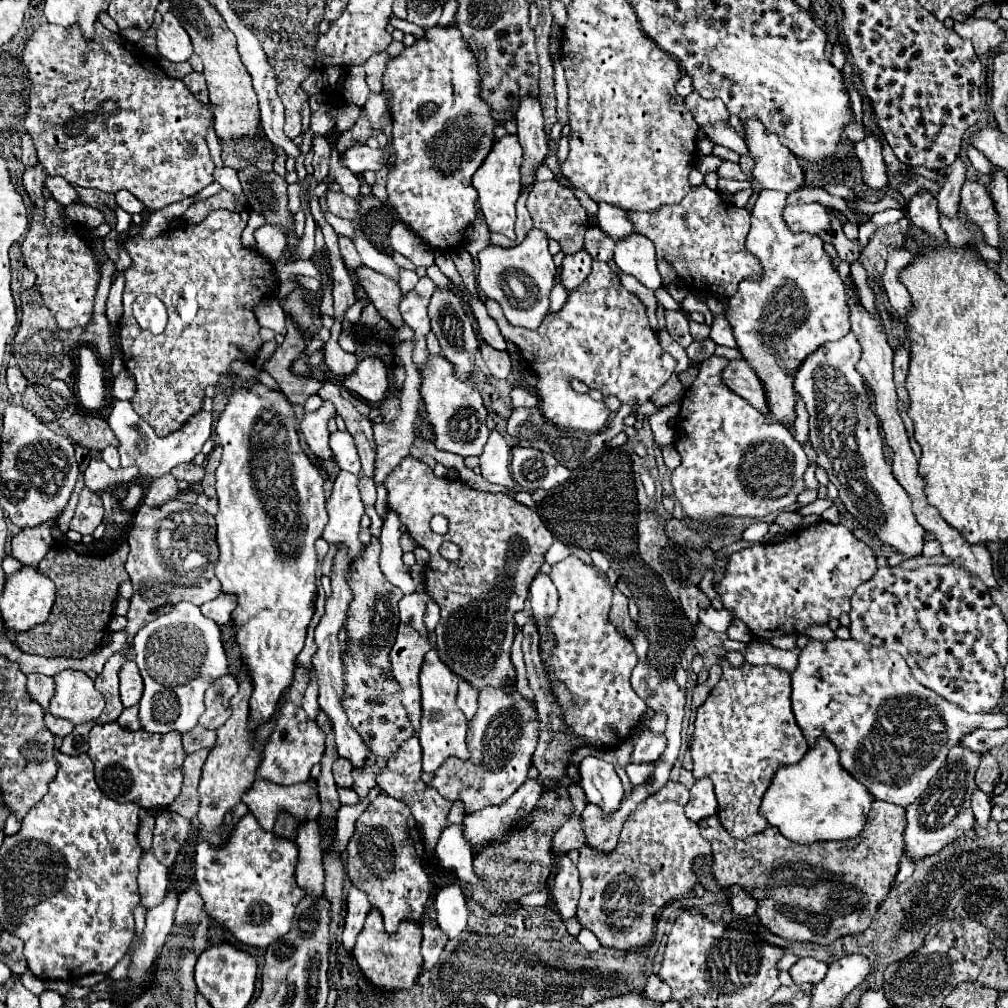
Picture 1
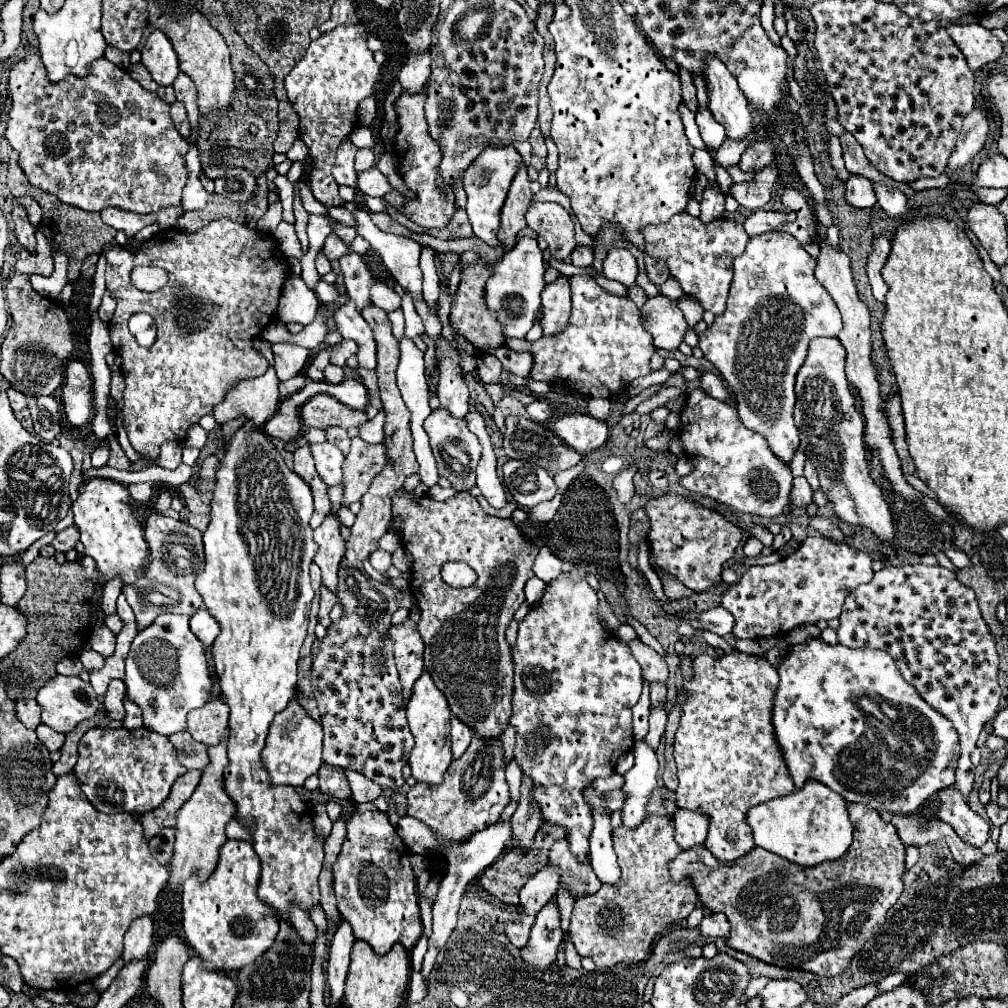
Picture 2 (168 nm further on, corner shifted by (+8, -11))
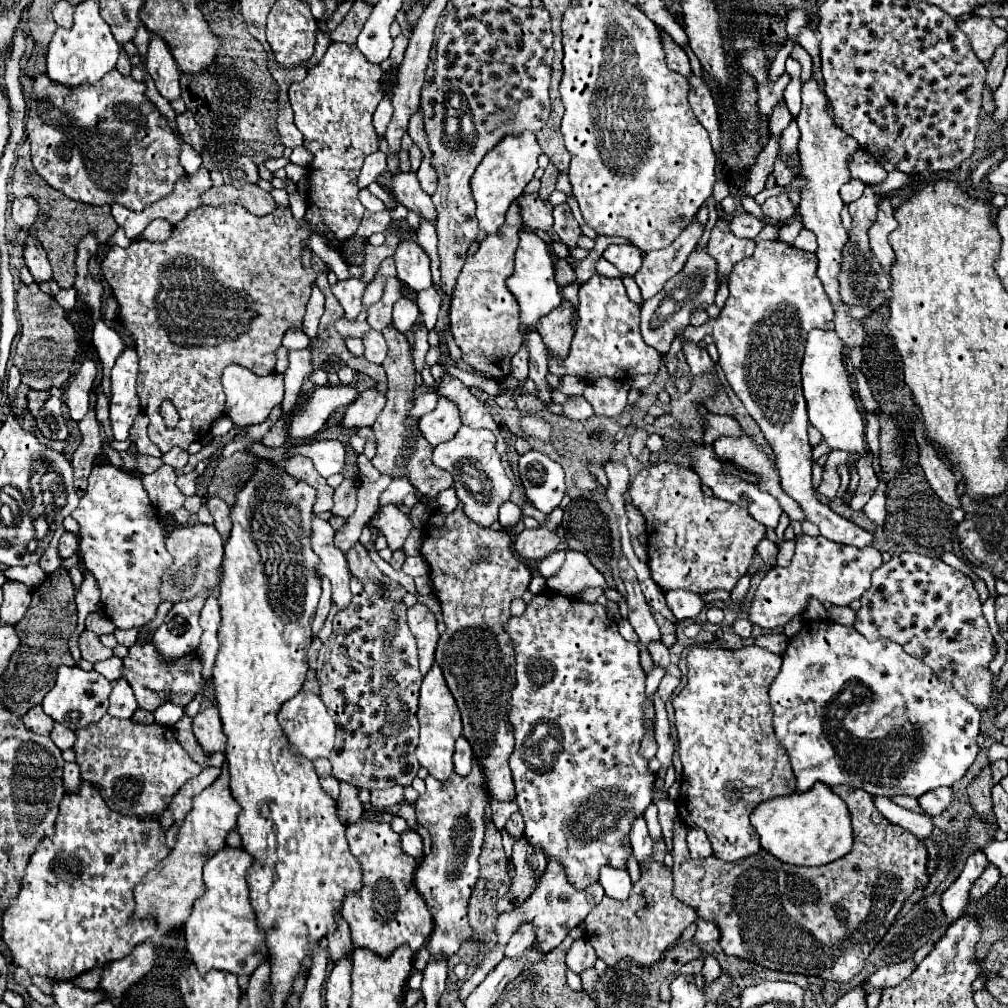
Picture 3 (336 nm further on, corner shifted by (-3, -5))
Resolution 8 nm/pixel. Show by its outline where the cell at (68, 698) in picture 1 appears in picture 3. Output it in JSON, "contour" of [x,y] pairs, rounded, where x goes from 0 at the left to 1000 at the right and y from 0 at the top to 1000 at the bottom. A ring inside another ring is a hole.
{"contour":[[[59,661],[55,681],[47,687],[41,700],[45,708],[49,708],[55,716],[63,716],[68,724],[78,724],[90,716],[96,716],[108,702],[108,688],[110,688],[110,677],[94,667],[94,665],[82,665],[78,661]]]}

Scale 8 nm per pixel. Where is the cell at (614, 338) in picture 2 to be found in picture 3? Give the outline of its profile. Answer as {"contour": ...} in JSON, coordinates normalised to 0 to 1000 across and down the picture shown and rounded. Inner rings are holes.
{"contour":[[[588,272],[574,286],[574,317],[566,347],[561,357],[555,357],[551,353],[545,355],[545,369],[551,373],[568,371],[582,379],[588,379],[592,375],[626,377],[632,371],[652,369],[656,351],[638,339],[638,333],[634,329],[634,308],[636,304],[624,298],[616,276]]]}

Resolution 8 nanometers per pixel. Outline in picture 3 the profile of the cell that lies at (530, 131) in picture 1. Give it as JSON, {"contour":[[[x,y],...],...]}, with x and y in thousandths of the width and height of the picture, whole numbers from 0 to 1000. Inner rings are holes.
{"contour":[[[509,200],[495,232],[483,234],[475,248],[469,254],[463,254],[447,298],[447,327],[459,349],[459,357],[489,377],[497,377],[505,371],[505,359],[519,339],[515,329],[515,304],[501,284],[501,278],[509,272],[517,226],[517,204]]]}

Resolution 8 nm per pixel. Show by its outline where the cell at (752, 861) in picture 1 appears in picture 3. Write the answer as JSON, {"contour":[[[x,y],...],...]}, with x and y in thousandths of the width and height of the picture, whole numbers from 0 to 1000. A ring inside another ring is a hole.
{"contour":[[[828,780],[826,786],[830,786],[842,800],[848,823],[848,837],[840,849],[820,859],[781,859],[779,855],[773,855],[767,847],[761,847],[761,843],[753,843],[745,851],[737,851],[733,855],[717,855],[709,849],[697,851],[697,855],[689,855],[689,851],[684,849],[680,837],[682,821],[670,817],[668,887],[676,895],[688,899],[693,911],[711,915],[711,919],[715,921],[715,940],[719,942],[719,946],[745,952],[765,962],[793,964],[818,972],[840,974],[854,964],[858,950],[880,927],[882,919],[886,917],[888,909],[892,907],[896,895],[904,889],[904,885],[922,875],[920,843],[916,833],[912,833],[898,821],[878,813],[870,806],[864,788],[844,780]]]}

